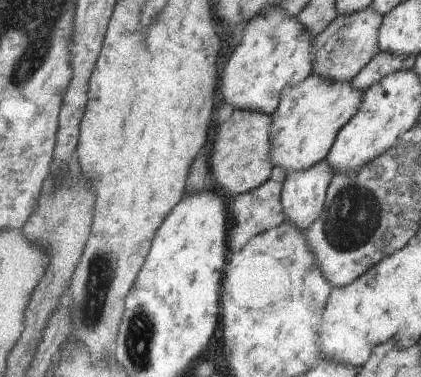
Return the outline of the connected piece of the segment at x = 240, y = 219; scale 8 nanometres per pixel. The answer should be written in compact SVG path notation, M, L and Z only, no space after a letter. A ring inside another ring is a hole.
M274 167L272 178L268 182L258 188L253 188L252 191L244 191L242 194L234 197L234 200L232 200L233 210L231 213L233 214L233 220L229 243L230 248L233 248L235 252L244 247L254 236L260 235L261 232L268 231L286 221L281 192L287 177L288 172L285 171L284 167Z

